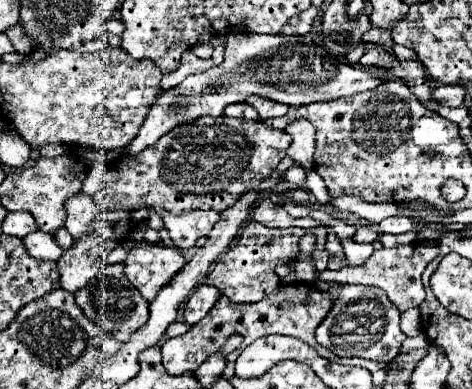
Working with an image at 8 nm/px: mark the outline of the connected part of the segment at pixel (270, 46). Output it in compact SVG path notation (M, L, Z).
M235 33L227 35L225 61L211 71L189 75L183 83L169 91L161 91L155 103L149 107L147 117L139 129L139 137L125 149L107 152L108 162L124 155L137 155L147 145L153 145L171 129L191 123L199 117L221 117L223 109L231 103L245 101L249 95L263 95L271 101L281 101L285 105L307 105L315 101L333 101L341 97L351 97L381 85L383 79L371 75L363 67L353 67L341 63L337 57L325 53L309 37L301 35L251 35Z

